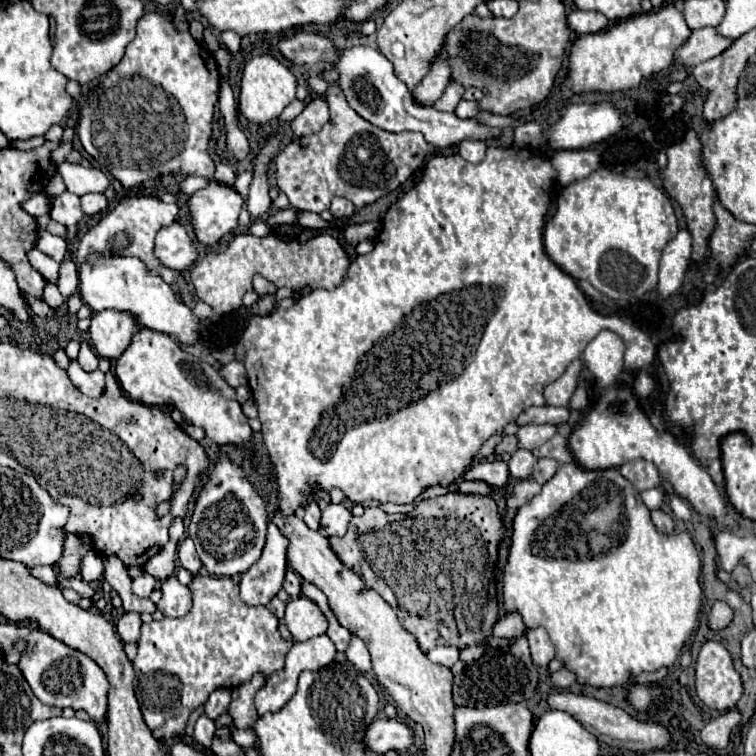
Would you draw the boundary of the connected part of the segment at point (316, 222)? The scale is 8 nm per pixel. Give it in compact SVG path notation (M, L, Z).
M297 210L297 222L305 228L317 228L317 230L323 230L323 226L325 226L325 230L333 230L333 226L335 226L331 222L325 222L319 214L303 212L303 210Z

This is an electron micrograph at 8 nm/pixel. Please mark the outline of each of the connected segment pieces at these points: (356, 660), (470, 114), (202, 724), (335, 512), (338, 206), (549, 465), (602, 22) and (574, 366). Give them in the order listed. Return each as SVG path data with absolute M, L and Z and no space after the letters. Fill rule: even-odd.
M357 636L351 638L351 644L349 644L349 648L347 648L345 654L347 654L347 660L349 660L357 670L361 670L361 672L369 672L369 670L371 670L369 650L365 648L365 644L363 644Z
M461 100L459 104L457 104L457 108L455 108L455 114L459 116L459 118L475 118L475 114L477 114L477 102L467 102L467 100Z
M203 712L203 714L199 716L197 724L195 724L195 740L197 740L201 746L209 748L213 734L215 734L215 720L211 720L211 718Z
M329 504L323 510L319 534L325 536L325 538L345 536L347 528L349 528L349 520L351 520L351 512L345 504Z
M335 198L335 200L331 200L329 212L331 212L335 218L343 220L343 218L349 218L349 216L355 212L355 206L353 206L347 198Z
M539 458L537 464L535 464L535 470L533 470L533 480L539 482L539 484L545 484L547 480L551 480L551 476L555 476L559 464L551 458Z
M573 10L569 14L569 24L577 34L589 34L589 32L601 32L607 28L609 20L601 12L583 12L583 10Z
M573 360L567 372L545 388L545 400L549 406L569 406L569 400L577 388L577 378L581 368L583 368L581 360Z

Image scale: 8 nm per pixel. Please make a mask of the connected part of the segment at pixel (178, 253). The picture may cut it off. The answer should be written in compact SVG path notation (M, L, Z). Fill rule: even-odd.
M181 224L161 228L155 238L155 254L167 268L187 270L197 260L197 246Z

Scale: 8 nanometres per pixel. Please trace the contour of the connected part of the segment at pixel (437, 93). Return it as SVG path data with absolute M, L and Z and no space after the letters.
M439 60L431 66L427 76L413 90L413 98L417 102L425 104L425 106L433 106L441 98L441 94L443 94L445 86L449 84L449 80L451 80L451 70L449 70L447 62Z

